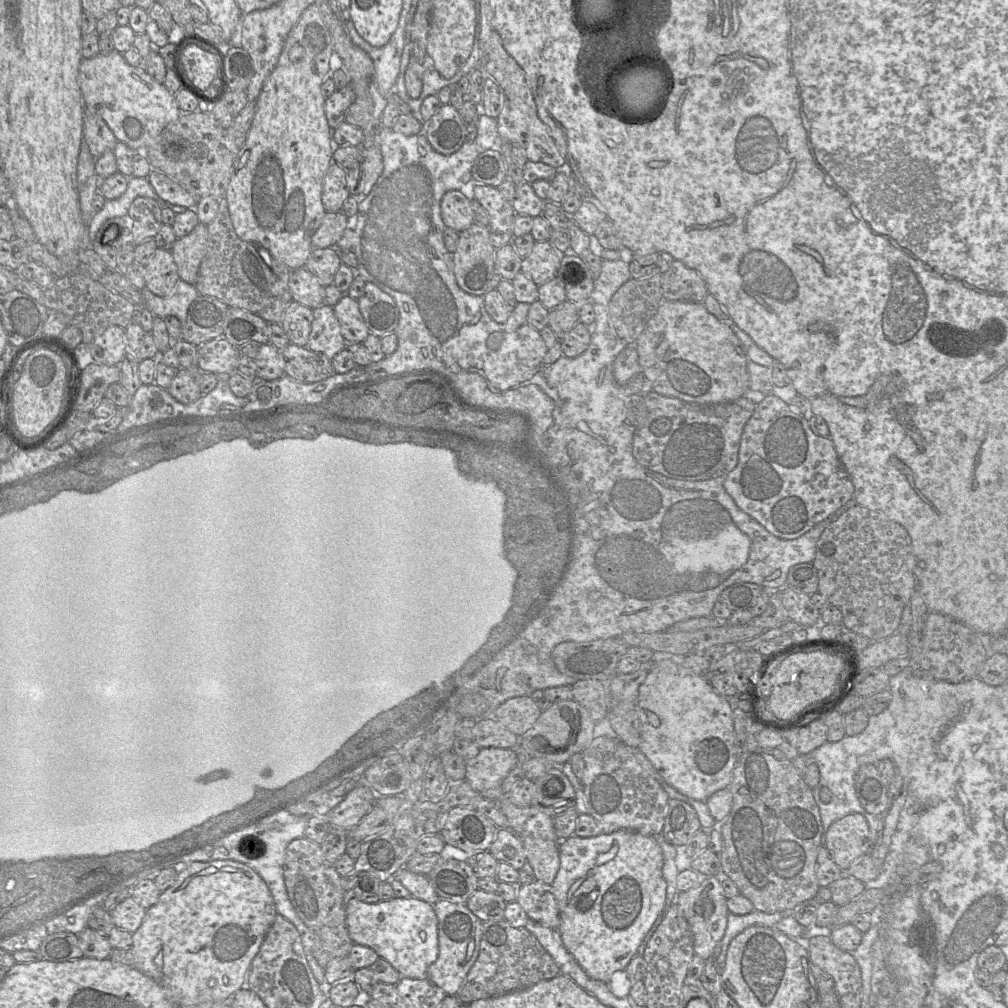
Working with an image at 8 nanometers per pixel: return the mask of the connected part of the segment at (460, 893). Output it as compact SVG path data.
M441 858L427 877L439 899L456 904L466 904L478 889L478 877L472 867L462 860Z

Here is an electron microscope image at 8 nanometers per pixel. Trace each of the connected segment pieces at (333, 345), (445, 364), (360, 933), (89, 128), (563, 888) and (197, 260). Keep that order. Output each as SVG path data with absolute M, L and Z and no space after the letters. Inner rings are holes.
M322 305L312 310L313 321L306 347L332 360L347 347L339 321L332 306Z
M480 113L477 122L477 137L473 141L465 141L461 148L451 155L442 155L436 152L428 142L424 134L418 135L404 135L396 133L392 129L382 128L377 134L377 145L381 151L383 159L383 171L373 186L371 192L364 200L358 203L358 211L354 217L349 217L348 228L353 232L353 246L352 252L357 259L357 273L366 282L371 282L378 286L381 290L389 294L395 301L399 311L399 323L395 335L398 339L396 350L376 362L372 362L366 366L356 365L352 370L347 373L334 373L332 376L313 383L302 383L292 377L284 374L280 378L274 380L263 380L256 377L252 389L245 397L237 397L230 389L227 377L219 377L216 387L206 395L200 396L194 402L183 404L178 402L168 392L167 389L161 388L155 383L142 384L137 391L131 396L129 406L124 410L124 417L122 422L117 428L109 432L101 432L94 427L90 427L73 438L69 439L69 443L79 453L85 453L91 447L102 441L103 439L116 435L126 430L136 428L147 423L165 419L168 417L175 417L177 415L197 415L197 416L210 416L216 414L236 414L241 412L256 411L268 409L280 405L309 405L320 402L330 391L333 389L347 384L373 382L390 376L400 376L407 373L418 371L433 371L443 375L448 379L452 385L457 396L467 405L481 409L489 409L496 411L511 411L522 414L529 422L530 436L533 440L533 456L542 467L544 467L554 482L565 493L571 510L571 546L569 552L569 560L564 572L563 578L555 589L552 597L547 603L546 607L542 610L537 618L535 618L522 633L504 650L502 650L485 668L483 668L472 680L463 685L458 692L449 700L446 709L454 709L460 702L461 698L468 693L479 693L487 701L486 717L493 717L495 710L508 699L519 696L530 696L536 690L545 690L552 687L572 686L575 682L569 679L564 674L560 673L552 660L552 651L560 643L566 641L587 642L598 639L607 639L613 637L620 637L624 633L655 633L669 629L675 623L685 621L691 618L705 617L712 615L714 604L718 601L720 594L727 587L737 582L748 582L760 585L763 590L779 591L787 586L787 577L790 568L801 563L812 563L816 555L816 545L822 532L833 522L837 517L842 515L851 507L858 505L854 499L848 501L834 514L826 520L818 523L807 533L801 537L793 540L780 539L770 532L768 532L761 524L748 514L743 512L735 503L733 498L727 493L724 488L724 477L717 477L702 481L688 481L675 478L666 477L662 474L649 470L648 468L639 464L633 456L633 437L635 428L629 423L627 418L626 399L633 394L641 394L645 381L645 376L641 372L630 380L625 385L618 385L615 381L613 374L614 360L619 352L626 346L626 343L620 341L617 336L613 324L610 319L609 303L616 291L629 279L631 279L629 264L622 260L602 260L601 273L595 281L594 290L589 298L595 311L595 321L591 326L587 326L591 335L591 340L588 348L579 356L574 358L562 355L553 364L544 364L537 367L527 367L519 362L517 358L517 350L519 347L519 337L517 329L523 324L527 323L527 316L530 304L517 302L515 308L510 313L510 316L504 323L495 322L487 313L484 306L484 296L471 295L463 291L457 284L454 275L454 262L453 254L448 252L444 245L443 233L446 228L443 223L440 203L443 195L450 190L460 190L468 199L472 200L473 194L471 191L472 184L472 167L479 154L490 150L499 149L500 136L497 129L497 119L491 118L484 113Z
M353 897L346 904L349 937L353 943L372 948L400 973L401 978L427 978L428 967L438 957L438 919L433 905L415 897L394 897L375 904Z
M84 107L83 139L88 145L94 160L101 157L106 151L113 151L117 139L104 122L93 110Z
M619 830L610 834L601 833L600 835L594 837L577 837L572 835L559 842L559 858L560 868L551 885L559 907L559 932L562 937L563 944L577 963L591 978L608 984L614 972L626 969L628 963L637 954L638 947L664 908L666 902L667 884L662 874L662 849L655 836L644 835L634 831Z
M198 223L188 235L177 238L170 250L180 279L196 283L199 267L207 247L207 225Z

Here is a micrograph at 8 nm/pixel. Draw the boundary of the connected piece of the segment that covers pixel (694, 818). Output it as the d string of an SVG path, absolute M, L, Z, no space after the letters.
M673 798L668 800L662 829L667 842L674 846L687 844L700 828L697 812L689 803Z

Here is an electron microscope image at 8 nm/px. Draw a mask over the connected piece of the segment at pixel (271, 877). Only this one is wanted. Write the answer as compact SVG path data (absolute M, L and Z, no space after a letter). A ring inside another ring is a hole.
M282 810L250 827L230 834L188 856L176 859L177 863L191 864L193 862L209 862L214 860L233 860L243 863L257 872L269 888L277 914L290 921L299 932L304 954L314 978L320 985L325 979L325 969L316 961L313 955L314 934L302 922L295 912L289 899L284 882L283 866L285 861L286 849L289 843L298 838L305 837L305 829L309 816L295 816L287 810Z

